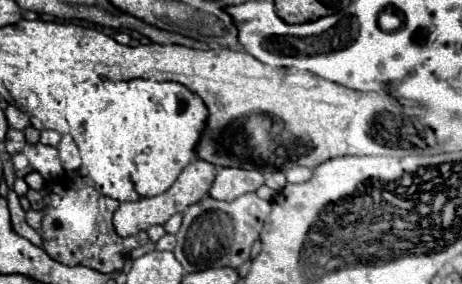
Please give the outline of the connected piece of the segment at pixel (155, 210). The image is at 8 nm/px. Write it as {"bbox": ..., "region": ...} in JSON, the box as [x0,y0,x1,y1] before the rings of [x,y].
{"bbox":[114,158,214,236],"region":[[[194,158],[178,176],[178,180],[160,196],[152,198],[140,198],[136,202],[122,202],[118,210],[114,212],[114,230],[118,236],[136,236],[140,230],[148,230],[154,224],[164,224],[172,214],[184,212],[190,204],[196,204],[202,200],[202,196],[208,194],[208,188],[212,186],[214,180],[214,168],[212,164]]]}

